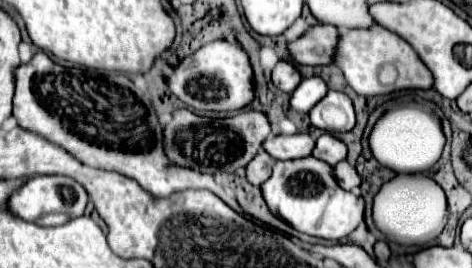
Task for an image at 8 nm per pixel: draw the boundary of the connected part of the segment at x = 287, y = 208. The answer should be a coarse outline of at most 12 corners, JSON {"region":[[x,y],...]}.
{"region":[[313,156],[278,160],[261,190],[271,214],[339,240],[359,198]]}

